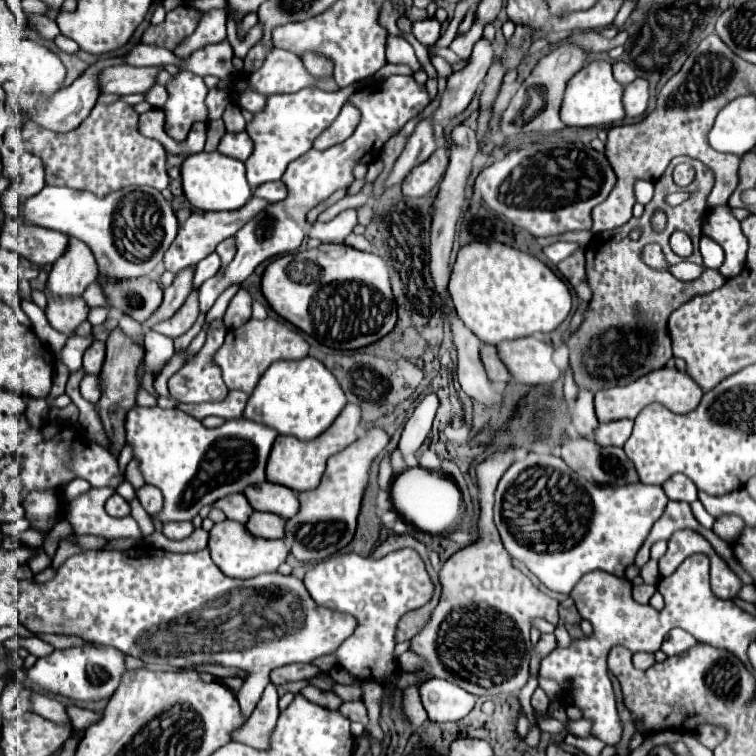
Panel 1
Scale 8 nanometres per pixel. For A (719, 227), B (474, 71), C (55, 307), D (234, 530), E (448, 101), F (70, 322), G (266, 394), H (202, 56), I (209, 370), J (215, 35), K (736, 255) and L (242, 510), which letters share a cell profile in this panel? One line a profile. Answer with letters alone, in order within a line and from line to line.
A K
B E
C F
D
G
H
I
J
L

